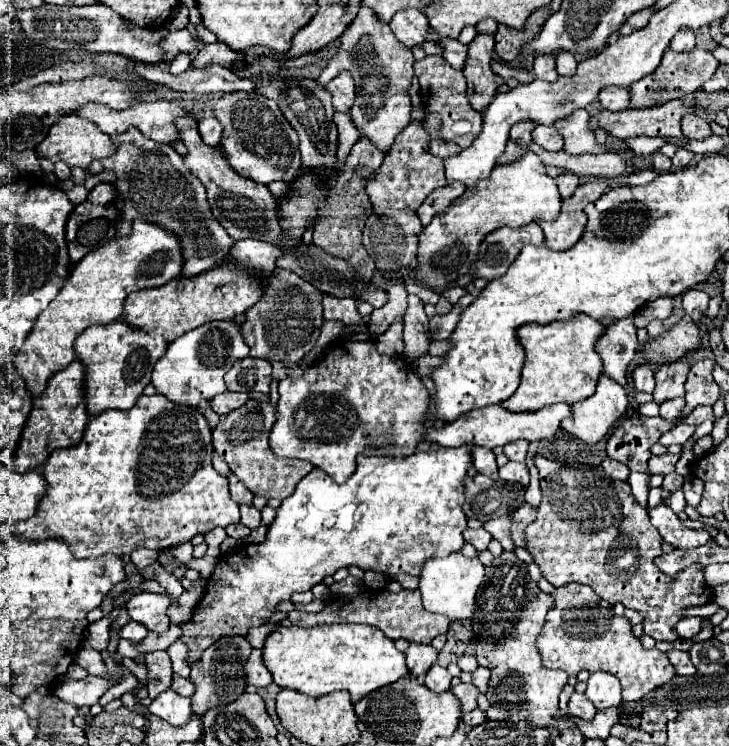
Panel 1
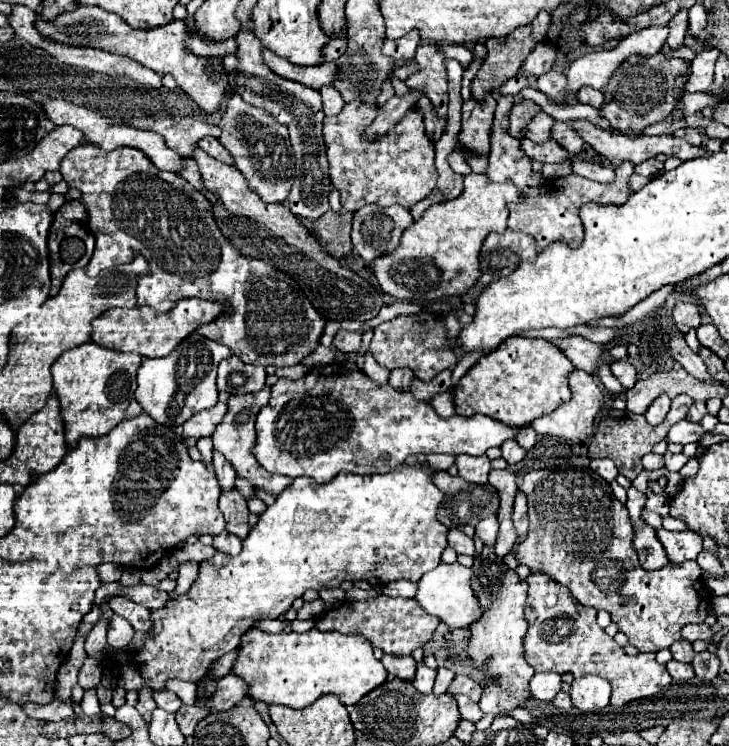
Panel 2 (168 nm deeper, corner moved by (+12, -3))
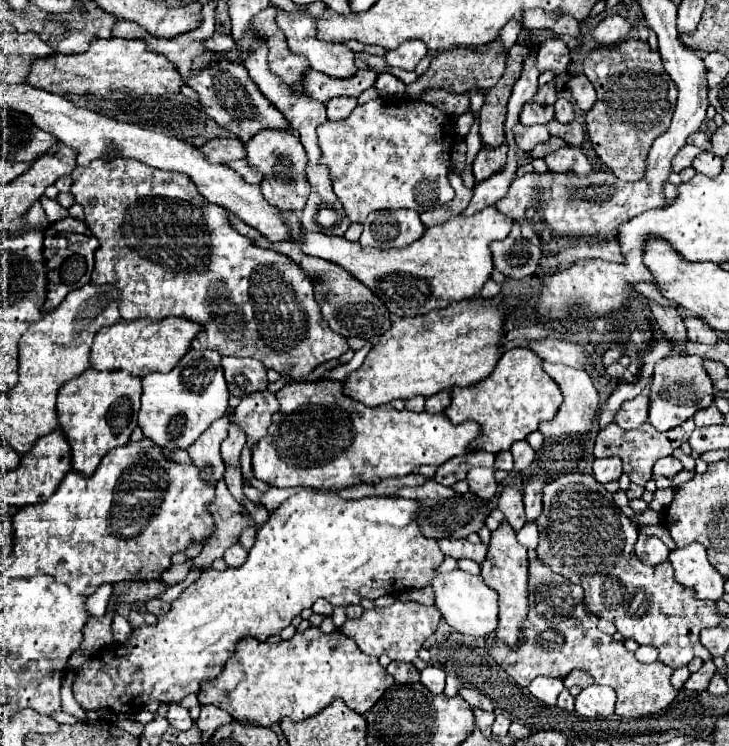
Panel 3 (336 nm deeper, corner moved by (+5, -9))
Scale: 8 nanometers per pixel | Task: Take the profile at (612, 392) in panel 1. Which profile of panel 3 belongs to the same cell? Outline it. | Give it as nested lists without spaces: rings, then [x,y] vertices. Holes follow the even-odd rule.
[[[543,363],[543,365],[545,365],[545,371],[557,381],[557,385],[561,387],[561,393],[565,397],[563,407],[559,407],[555,419],[539,425],[539,431],[543,433],[543,437],[563,437],[563,435],[585,435],[585,433],[589,433],[591,425],[595,421],[595,415],[599,411],[599,393],[595,389],[591,377],[587,375],[587,371],[571,369],[567,365],[553,365],[553,363]]]

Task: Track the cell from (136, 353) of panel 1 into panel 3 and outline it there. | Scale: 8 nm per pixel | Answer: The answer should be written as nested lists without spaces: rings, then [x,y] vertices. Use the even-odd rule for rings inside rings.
[[[87,369],[81,375],[69,379],[57,393],[57,415],[59,427],[63,429],[71,445],[71,465],[75,471],[91,475],[103,455],[113,447],[125,445],[131,431],[137,425],[141,399],[141,377],[129,371],[97,371]]]

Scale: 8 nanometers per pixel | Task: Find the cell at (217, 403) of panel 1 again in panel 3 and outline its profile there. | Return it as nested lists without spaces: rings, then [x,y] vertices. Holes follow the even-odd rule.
[[[225,413],[223,417],[213,421],[211,427],[207,427],[205,433],[199,435],[199,439],[187,449],[195,467],[199,467],[199,471],[203,473],[205,481],[215,483],[219,477],[223,477],[225,469],[219,455],[219,445],[227,439],[229,425],[231,425],[229,413]]]

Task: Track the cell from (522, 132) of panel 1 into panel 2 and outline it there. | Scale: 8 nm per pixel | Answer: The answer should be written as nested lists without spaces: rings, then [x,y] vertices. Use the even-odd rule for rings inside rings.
[[[520,99],[520,101],[512,107],[512,113],[510,113],[510,135],[520,139],[524,125],[526,125],[536,113],[540,113],[540,107],[538,107],[534,101],[530,101],[530,99]]]

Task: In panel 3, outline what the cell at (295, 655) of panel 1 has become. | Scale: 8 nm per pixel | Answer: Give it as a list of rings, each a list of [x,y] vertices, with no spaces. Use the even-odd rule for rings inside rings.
[[[309,627],[305,633],[295,633],[289,641],[281,641],[277,645],[253,639],[253,637],[245,637],[243,641],[239,641],[235,655],[227,661],[219,677],[215,677],[215,681],[207,681],[207,685],[201,685],[201,691],[197,697],[201,705],[211,703],[215,707],[221,707],[229,715],[239,719],[241,723],[253,721],[263,727],[269,727],[273,723],[279,723],[283,717],[289,717],[293,721],[303,721],[319,713],[327,705],[331,705],[333,699],[343,699],[349,709],[363,715],[375,705],[375,701],[393,683],[395,681],[389,677],[385,667],[381,667],[375,657],[359,651],[353,639],[345,637],[339,631],[325,635],[325,633],[319,633],[317,627]]]

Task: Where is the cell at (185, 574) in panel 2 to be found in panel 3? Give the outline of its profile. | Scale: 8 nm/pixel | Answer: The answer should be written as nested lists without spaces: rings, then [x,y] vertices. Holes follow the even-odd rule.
[[[225,479],[217,481],[217,495],[215,501],[211,503],[211,515],[215,517],[215,533],[205,541],[203,551],[193,559],[191,571],[203,571],[211,567],[215,559],[221,559],[225,549],[235,545],[241,531],[247,525],[255,525],[251,517],[241,517],[243,509],[237,505],[237,501],[231,497]]]

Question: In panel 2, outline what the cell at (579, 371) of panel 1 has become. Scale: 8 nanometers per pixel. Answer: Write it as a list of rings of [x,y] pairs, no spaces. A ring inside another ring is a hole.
[[[508,337],[494,351],[480,357],[452,389],[456,415],[470,417],[484,413],[510,427],[530,425],[534,419],[552,413],[552,409],[570,399],[572,393],[566,381],[570,371],[574,371],[574,365],[552,343],[544,339]]]

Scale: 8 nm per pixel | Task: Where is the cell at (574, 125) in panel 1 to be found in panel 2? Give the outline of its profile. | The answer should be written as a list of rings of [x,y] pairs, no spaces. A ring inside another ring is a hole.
[[[540,111],[524,129],[524,137],[534,141],[534,143],[544,143],[550,139],[550,129],[554,125],[554,119],[550,115],[546,115],[544,111]]]

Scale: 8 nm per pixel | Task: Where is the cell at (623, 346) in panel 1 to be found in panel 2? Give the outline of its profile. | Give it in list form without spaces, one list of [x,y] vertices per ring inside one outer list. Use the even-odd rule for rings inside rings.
[[[564,337],[564,339],[554,339],[550,343],[556,343],[556,347],[560,347],[560,351],[572,361],[572,365],[576,369],[584,369],[588,373],[596,371],[600,365],[600,357],[602,357],[602,345],[592,343],[584,337]]]

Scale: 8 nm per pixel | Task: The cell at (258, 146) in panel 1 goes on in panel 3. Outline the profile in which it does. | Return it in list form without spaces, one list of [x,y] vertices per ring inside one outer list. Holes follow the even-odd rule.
[[[261,129],[251,141],[245,143],[247,163],[263,173],[261,193],[277,209],[283,211],[301,211],[309,197],[309,183],[305,177],[305,151],[299,137],[293,131],[283,129]]]

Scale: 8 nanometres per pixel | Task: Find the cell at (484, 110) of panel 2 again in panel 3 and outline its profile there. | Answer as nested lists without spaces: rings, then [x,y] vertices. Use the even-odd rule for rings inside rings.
[[[483,145],[473,161],[473,175],[475,181],[487,179],[491,177],[491,173],[497,173],[507,161],[507,145],[499,145],[499,147],[487,147]]]

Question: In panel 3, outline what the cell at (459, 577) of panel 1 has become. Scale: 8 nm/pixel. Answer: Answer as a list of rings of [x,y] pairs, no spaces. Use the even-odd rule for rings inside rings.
[[[455,569],[451,573],[439,573],[431,587],[435,593],[435,607],[455,631],[463,635],[487,637],[497,629],[497,593],[485,585],[481,575]]]

